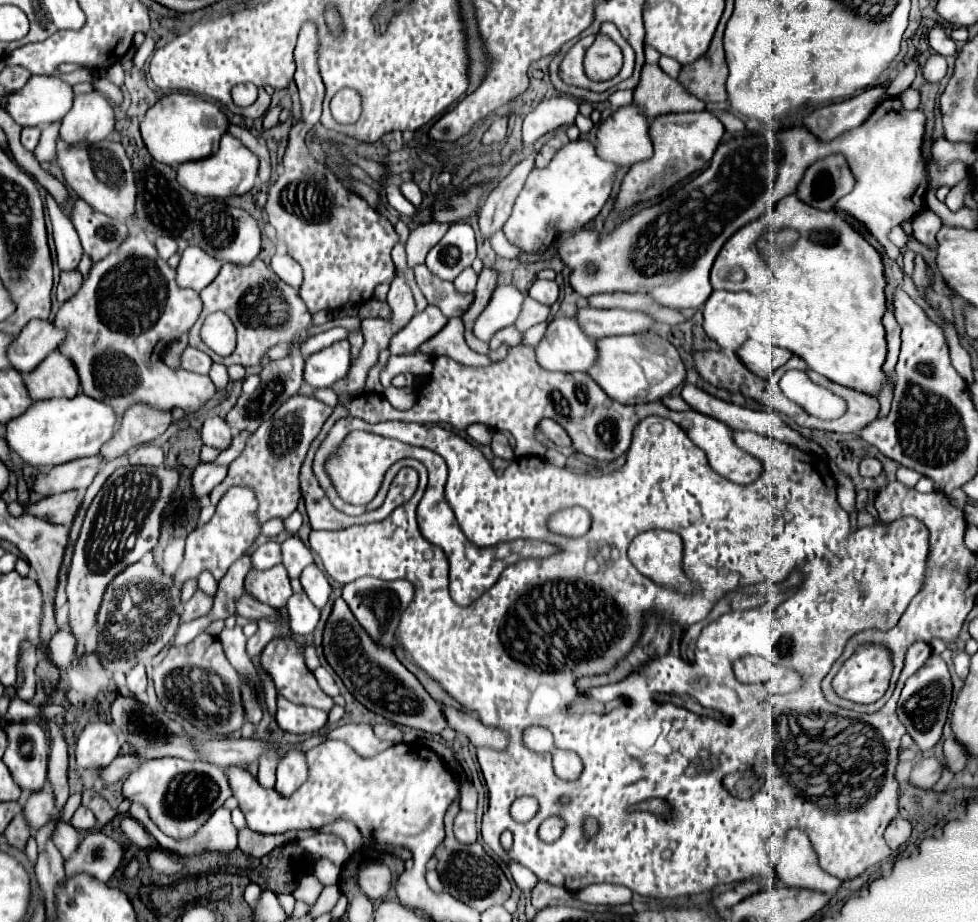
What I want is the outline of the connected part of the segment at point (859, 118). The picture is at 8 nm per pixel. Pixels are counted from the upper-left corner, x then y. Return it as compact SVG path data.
M875 85L847 101L825 105L811 111L803 117L803 125L807 125L809 131L813 131L813 135L821 137L823 141L835 139L839 137L839 133L861 125L871 115L873 107L881 101L883 95L885 87Z

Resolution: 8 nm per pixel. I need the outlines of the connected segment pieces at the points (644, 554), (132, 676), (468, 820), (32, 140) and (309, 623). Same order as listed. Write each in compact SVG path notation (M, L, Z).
M651 529L637 535L629 545L631 563L657 583L677 587L683 593L691 593L693 585L675 585L681 581L683 541L673 531Z
M135 665L129 673L127 673L127 689L139 697L145 693L147 689L147 673L145 673L145 665Z
M459 811L455 817L455 837L459 843L475 843L477 841L477 827L475 827L475 813Z
M27 127L27 129L21 129L21 143L25 149L33 151L37 147L37 141L39 141L39 135L41 135L41 129L39 127Z
M303 591L291 595L287 601L287 611L291 619L291 631L297 635L309 635L319 621L319 609L307 599Z

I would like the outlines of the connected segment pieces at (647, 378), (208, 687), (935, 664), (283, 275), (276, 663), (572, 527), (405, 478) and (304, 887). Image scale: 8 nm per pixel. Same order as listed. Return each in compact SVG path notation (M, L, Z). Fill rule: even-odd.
M653 331L597 339L597 361L587 373L613 401L623 405L659 401L685 381L685 365L677 349Z
M203 633L185 647L169 649L165 659L153 669L153 683L157 699L165 711L187 719L201 733L231 735L245 723L241 679L227 661L217 637Z
M941 657L927 659L927 663L911 679L907 679L897 703L897 717L921 751L929 751L941 739L941 731L947 721L949 703L951 703L949 669Z
M285 251L275 253L273 261L271 261L271 269L279 275L281 281L285 281L287 285L291 285L293 289L299 289L303 283L303 271L299 267L299 263L295 259L291 259Z
M273 639L265 649L263 649L263 669L271 673L275 689L279 695L283 695L287 701L297 703L297 705L311 705L323 711L329 711L333 707L333 699L321 691L317 685L315 675L305 667L303 663L303 645L297 643L295 639Z
M571 507L555 513L549 523L551 531L569 535L569 537L579 537L589 531L589 515L581 507Z
M403 467L403 469L395 475L395 479L393 479L393 483L391 483L385 503L383 503L379 509L375 509L375 513L379 513L379 521L383 521L387 515L391 515L391 511L393 511L395 507L399 507L399 505L403 505L407 499L411 499L413 493L417 491L417 485L419 485L419 475L417 475L417 471L415 471L413 467Z
M305 875L291 895L295 897L295 901L303 901L303 903L311 905L311 903L317 901L321 891L323 891L323 885L317 881L317 877L315 875Z

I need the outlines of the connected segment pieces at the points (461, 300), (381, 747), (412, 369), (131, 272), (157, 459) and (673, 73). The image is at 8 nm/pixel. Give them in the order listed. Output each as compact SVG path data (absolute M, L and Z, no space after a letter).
M415 265L413 271L415 271L417 285L423 291L423 295L427 297L429 305L437 305L445 317L461 317L471 307L471 303L475 299L473 293L469 293L469 295L457 293L453 283L431 275L427 265Z
M359 723L359 725L341 725L333 731L327 733L331 739L341 739L345 743L349 743L351 747L355 747L355 751L361 757L373 757L381 751L385 751L389 747L387 741L381 741L375 737L373 727Z
M421 351L407 353L407 355L391 355L387 367L381 373L383 387L389 387L391 377L399 373L411 373L411 375L429 375L435 363L435 355L427 355Z
M139 231L135 235L129 235L119 251L95 263L81 291L61 305L53 325L65 331L65 339L59 343L57 351L71 359L71 363L75 365L81 381L81 391L111 405L119 419L135 403L143 403L147 407L163 411L181 407L187 415L193 415L215 397L217 389L207 375L197 375L183 369L169 369L159 355L159 347L165 347L165 343L171 343L175 337L181 337L185 331L189 331L191 325L197 321L201 307L203 303L199 299L199 293L183 289L175 283L175 269L159 259L153 241L149 241L147 235Z
M141 445L139 449L135 449L129 457L131 465L153 465L159 467L163 465L163 451L157 445Z
M661 57L661 59L659 59L659 67L661 67L669 77L673 77L673 79L679 75L679 69L681 69L679 63L675 63L673 59L667 59L667 57Z

